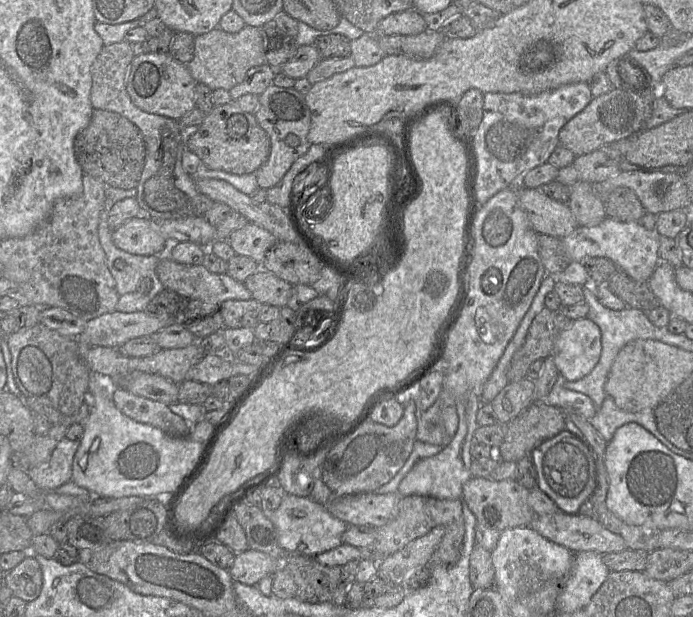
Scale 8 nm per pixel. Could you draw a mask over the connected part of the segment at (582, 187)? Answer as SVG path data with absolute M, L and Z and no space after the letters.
M585 181L570 186L568 206L579 226L592 227L607 217L603 202L592 192L591 183Z

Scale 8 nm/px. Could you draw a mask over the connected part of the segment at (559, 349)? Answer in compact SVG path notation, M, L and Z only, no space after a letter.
M588 317L574 320L571 327L559 332L552 350L555 365L566 380L577 381L588 375L598 363L602 351L599 326Z

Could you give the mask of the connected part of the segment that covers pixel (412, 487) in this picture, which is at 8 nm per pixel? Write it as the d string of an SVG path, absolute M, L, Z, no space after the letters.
M470 393L464 418L459 420L455 435L448 445L436 455L417 462L407 473L398 487L400 497L419 495L441 500L460 500L464 483L472 476L470 465L472 457L470 449L474 443L474 432L479 427L476 421L477 412L480 407L480 399L475 393Z

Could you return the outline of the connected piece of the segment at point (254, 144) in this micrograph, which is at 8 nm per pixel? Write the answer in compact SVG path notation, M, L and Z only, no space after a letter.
M236 100L214 106L205 115L204 121L187 143L185 149L199 157L202 164L212 170L222 170L231 174L255 173L270 154L270 138L259 125L254 114L243 111Z

